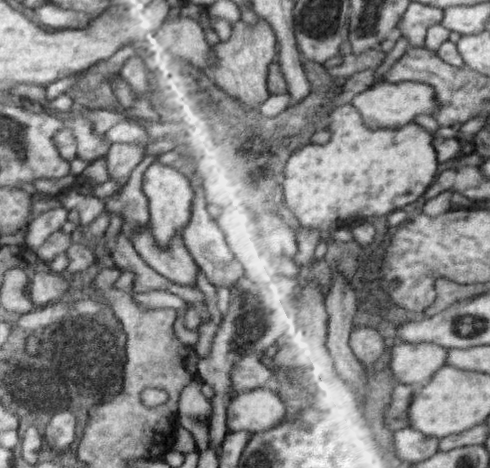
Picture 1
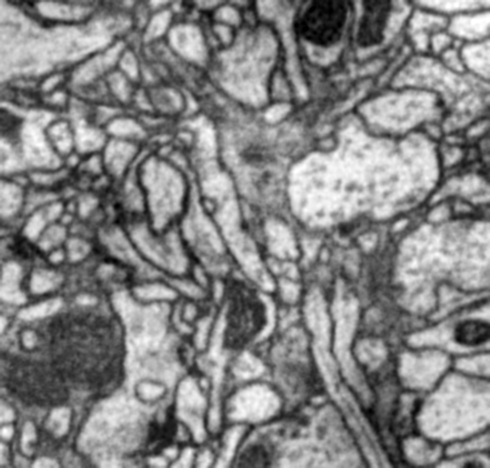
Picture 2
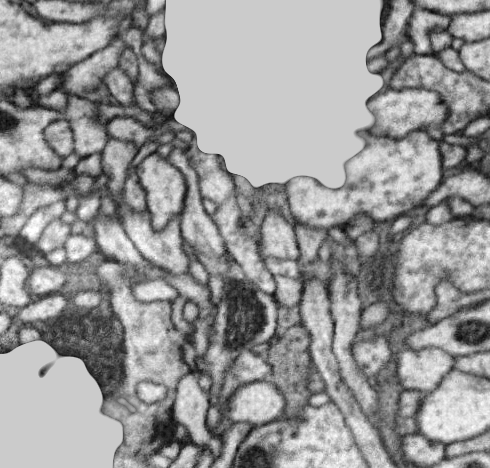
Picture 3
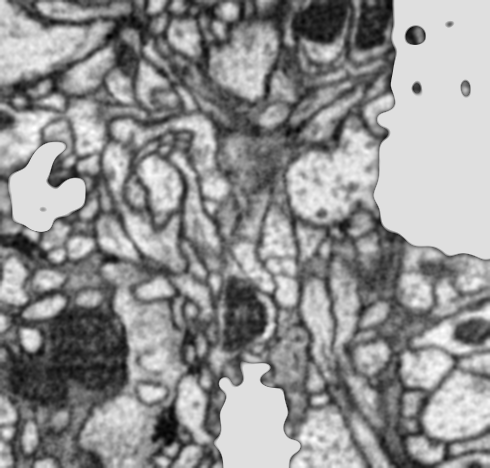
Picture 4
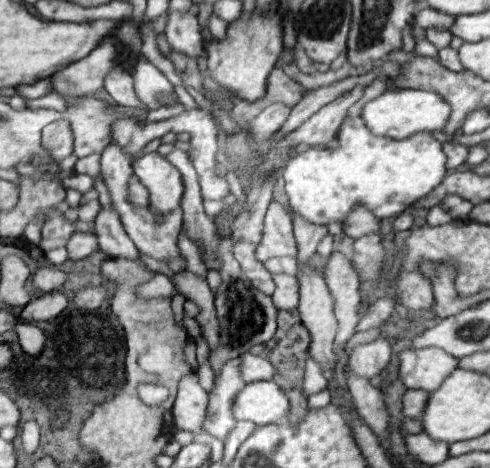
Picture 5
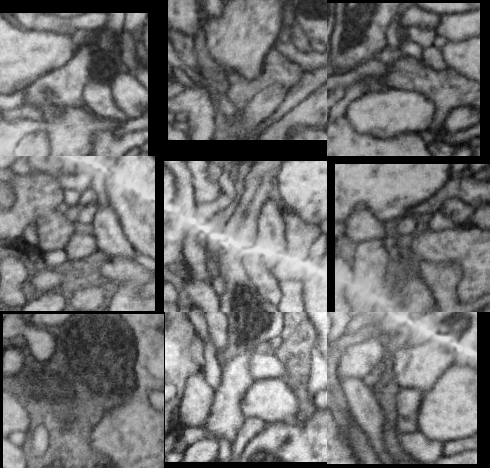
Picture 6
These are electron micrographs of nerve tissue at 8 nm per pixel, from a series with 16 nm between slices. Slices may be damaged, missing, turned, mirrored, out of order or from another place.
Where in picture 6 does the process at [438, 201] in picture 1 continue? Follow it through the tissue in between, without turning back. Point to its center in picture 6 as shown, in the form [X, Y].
[439, 222]

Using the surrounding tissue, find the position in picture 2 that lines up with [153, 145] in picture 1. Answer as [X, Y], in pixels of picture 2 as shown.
[149, 138]

